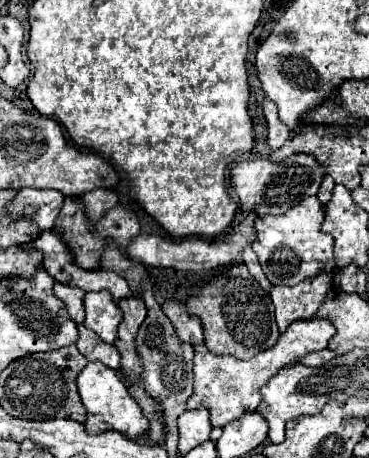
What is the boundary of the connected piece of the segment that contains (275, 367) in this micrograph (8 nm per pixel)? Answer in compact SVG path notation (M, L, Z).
M302 319L294 321L278 339L278 343L248 361L236 359L232 355L212 355L212 353L196 353L194 357L194 393L188 401L188 409L206 407L210 411L212 427L224 427L244 413L256 411L262 401L260 389L268 383L282 367L298 363L300 357L312 351L320 351L328 347L330 337L334 335L334 325L328 319Z

